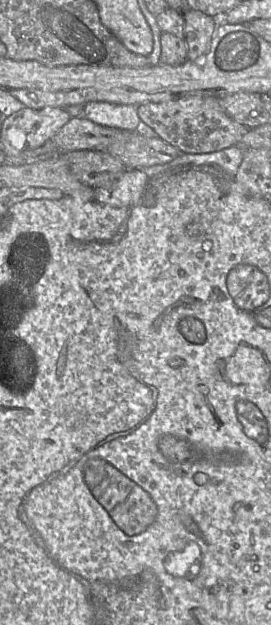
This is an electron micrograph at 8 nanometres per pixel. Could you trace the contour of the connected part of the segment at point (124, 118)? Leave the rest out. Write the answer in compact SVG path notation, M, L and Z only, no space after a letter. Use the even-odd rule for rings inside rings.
M89 102L84 105L89 121L110 128L134 131L140 124L136 105L120 105L109 102Z

